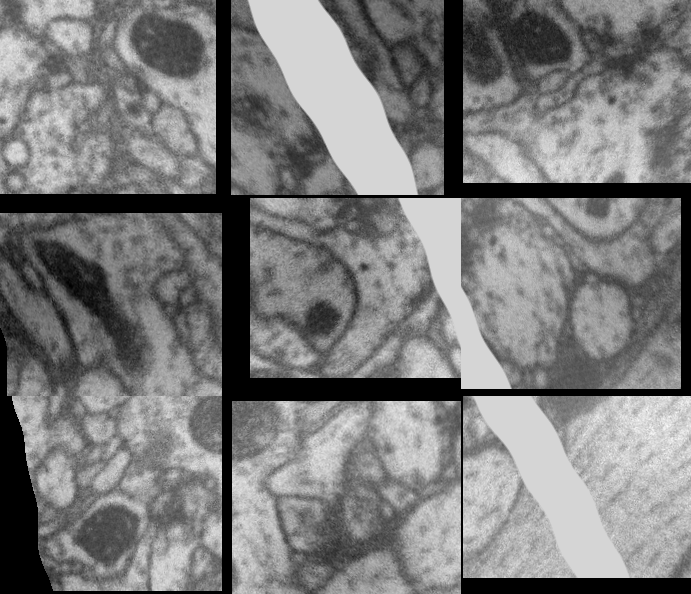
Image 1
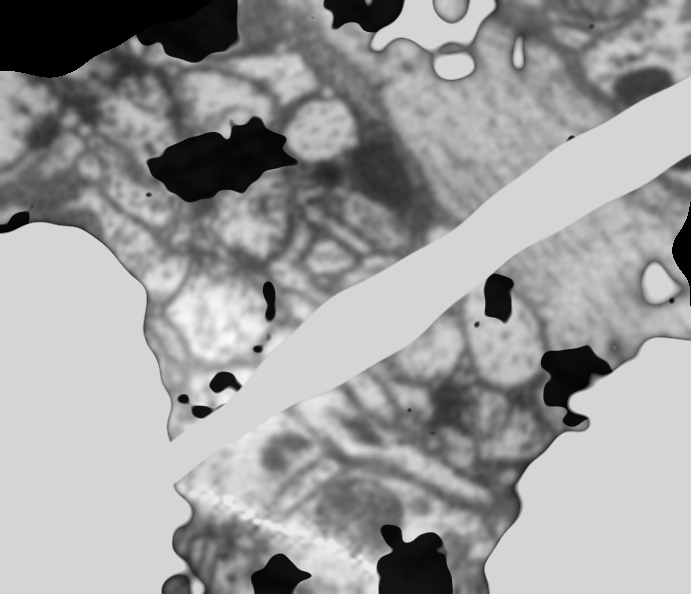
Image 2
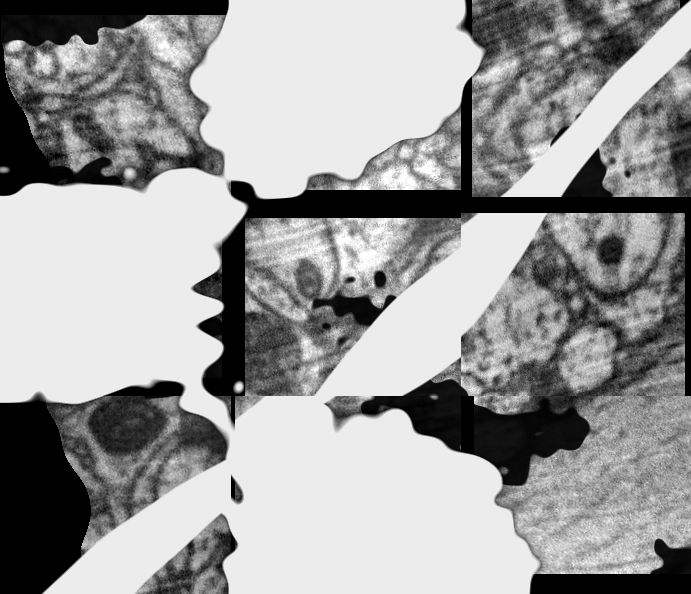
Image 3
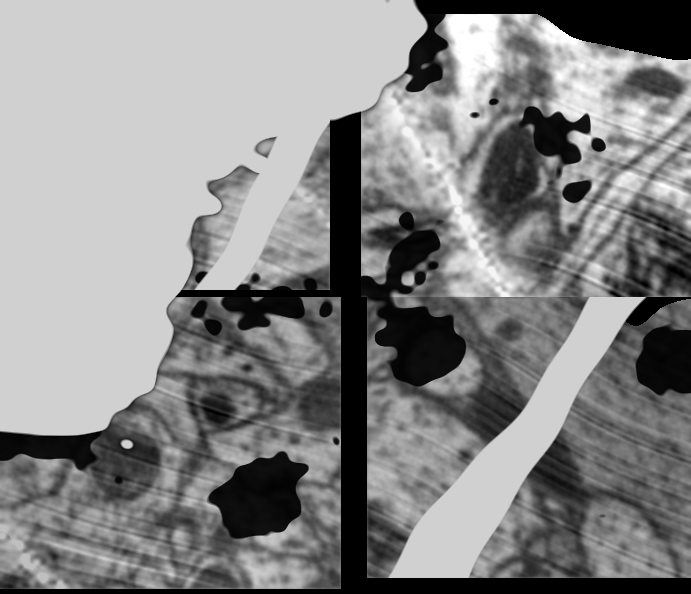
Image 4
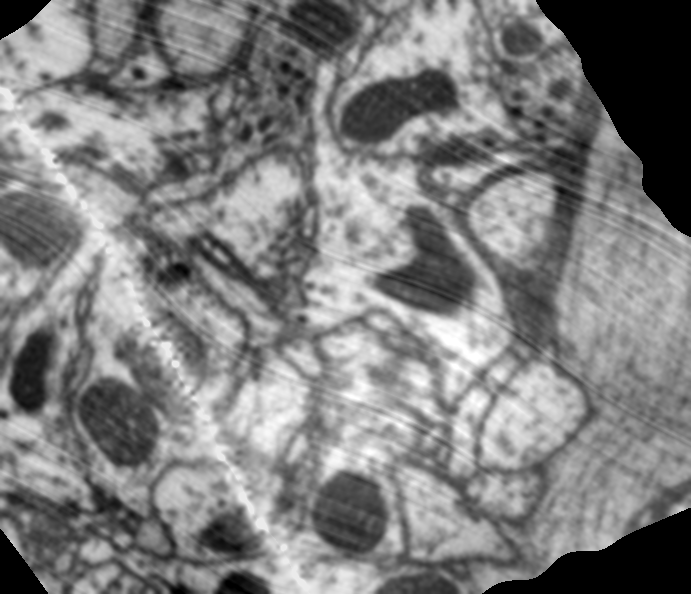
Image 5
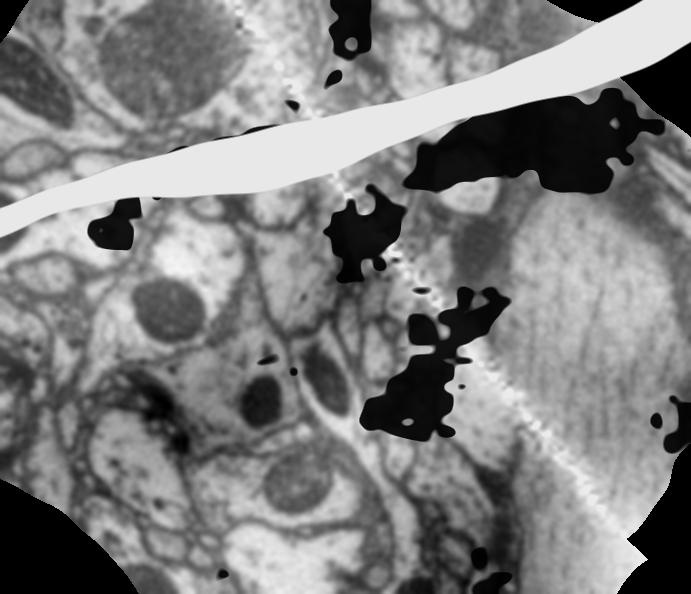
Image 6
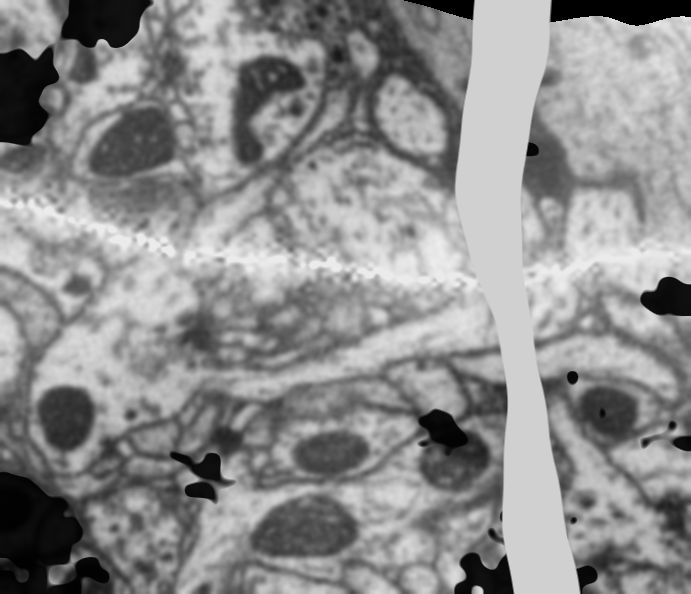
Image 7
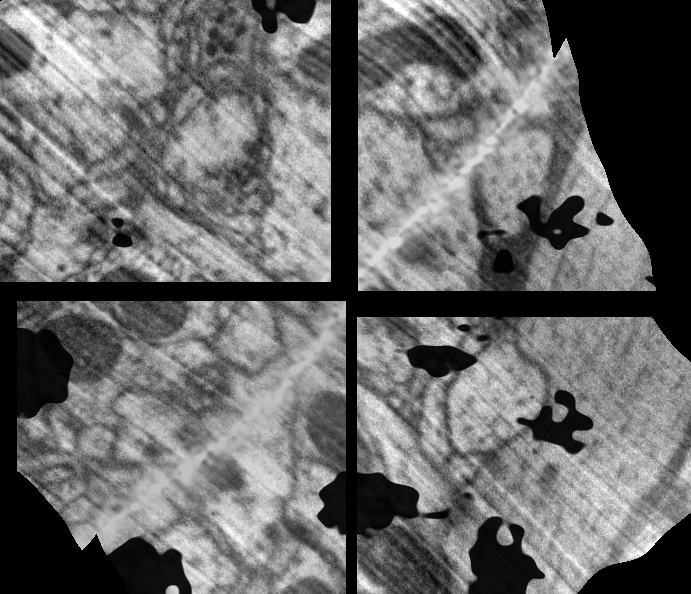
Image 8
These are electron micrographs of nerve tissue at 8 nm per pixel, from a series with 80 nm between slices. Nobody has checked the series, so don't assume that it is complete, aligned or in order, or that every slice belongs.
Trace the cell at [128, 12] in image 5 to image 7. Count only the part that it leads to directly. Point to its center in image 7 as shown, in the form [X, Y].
[41, 322]

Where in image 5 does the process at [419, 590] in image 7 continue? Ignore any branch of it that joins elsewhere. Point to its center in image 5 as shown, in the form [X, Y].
[151, 537]

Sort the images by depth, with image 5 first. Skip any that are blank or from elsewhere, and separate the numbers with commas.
5, 8, 7, 4, 1, 3, 2, 6

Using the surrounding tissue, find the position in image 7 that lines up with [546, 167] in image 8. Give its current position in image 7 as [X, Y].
[413, 85]

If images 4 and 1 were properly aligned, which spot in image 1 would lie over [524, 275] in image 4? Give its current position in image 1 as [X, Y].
[427, 84]

